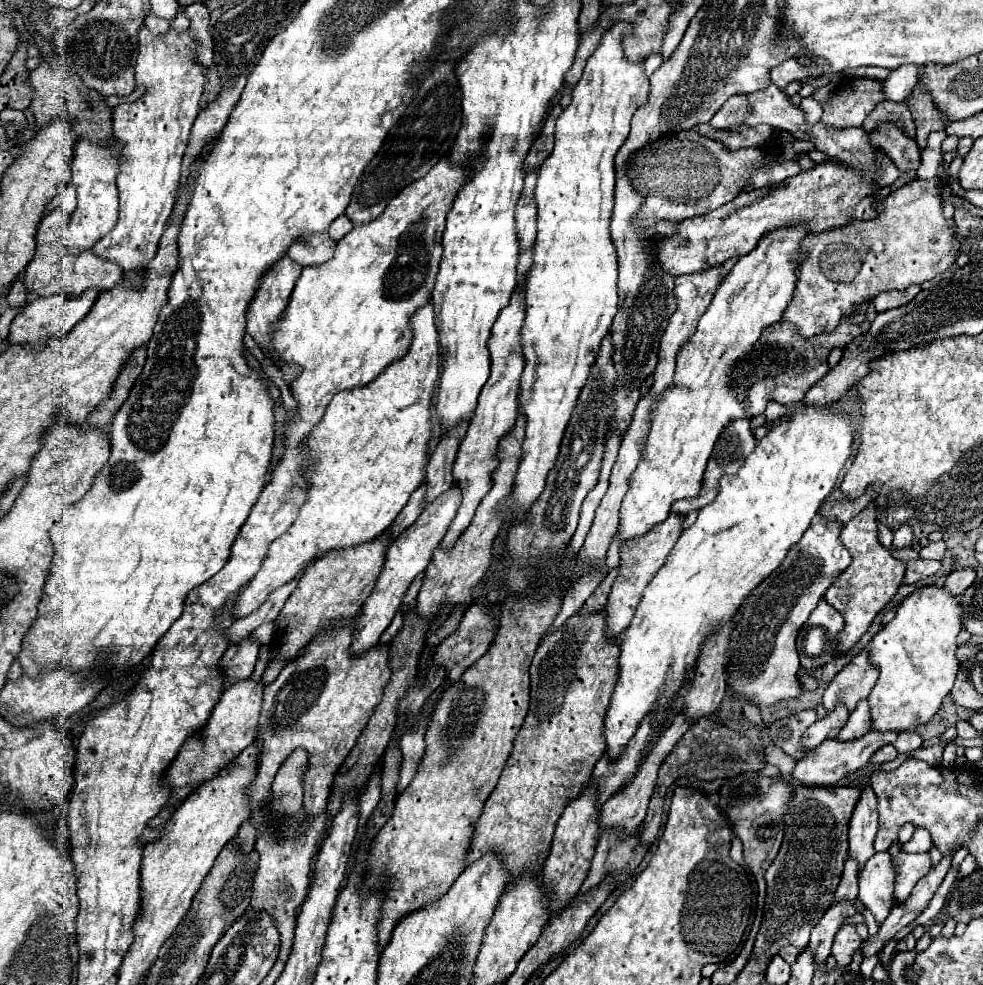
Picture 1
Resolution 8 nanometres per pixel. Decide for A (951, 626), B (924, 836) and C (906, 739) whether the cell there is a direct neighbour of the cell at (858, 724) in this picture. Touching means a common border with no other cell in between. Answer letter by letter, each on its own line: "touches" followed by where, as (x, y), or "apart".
A: touches (869, 713)
B: apart
C: apart

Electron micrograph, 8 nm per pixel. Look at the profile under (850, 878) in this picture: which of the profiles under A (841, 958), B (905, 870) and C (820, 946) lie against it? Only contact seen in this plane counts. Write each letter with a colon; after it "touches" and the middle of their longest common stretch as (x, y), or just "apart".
A: apart
B: apart
C: touches (843, 903)

